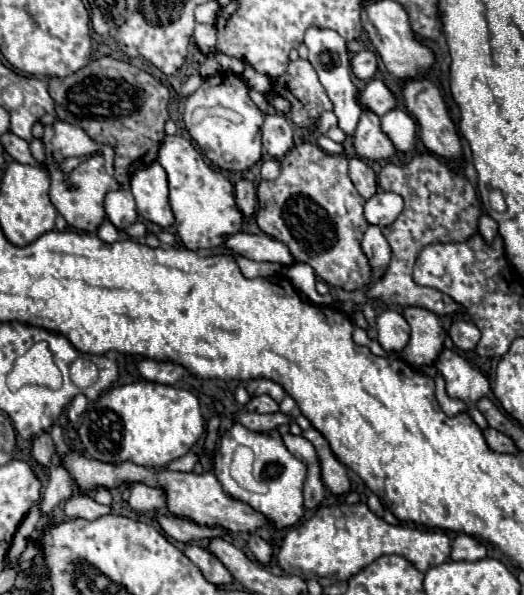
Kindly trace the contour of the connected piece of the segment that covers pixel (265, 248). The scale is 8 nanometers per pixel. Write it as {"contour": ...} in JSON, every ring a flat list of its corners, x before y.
{"contour":[[239,231,227,237,225,247,253,261,269,261,269,263,281,263,281,265,295,263,289,247,285,247,285,243,277,239,271,239,269,235,249,235]]}

